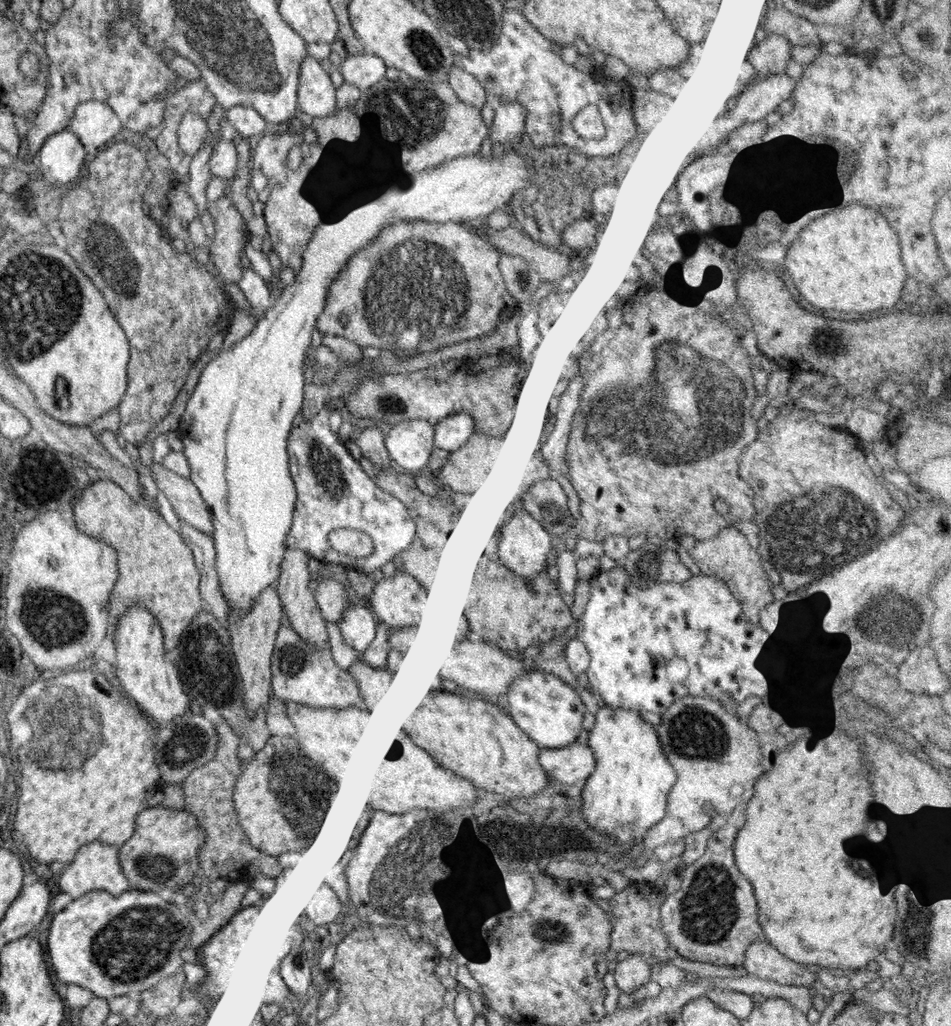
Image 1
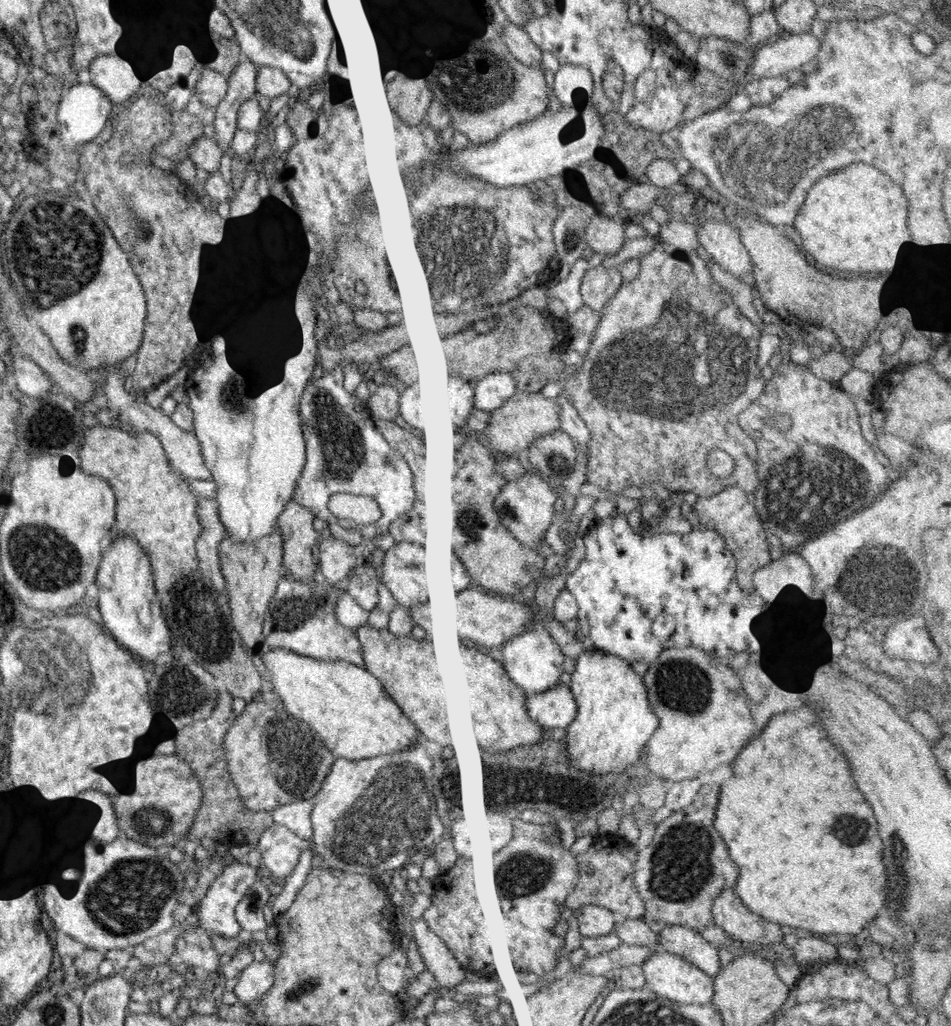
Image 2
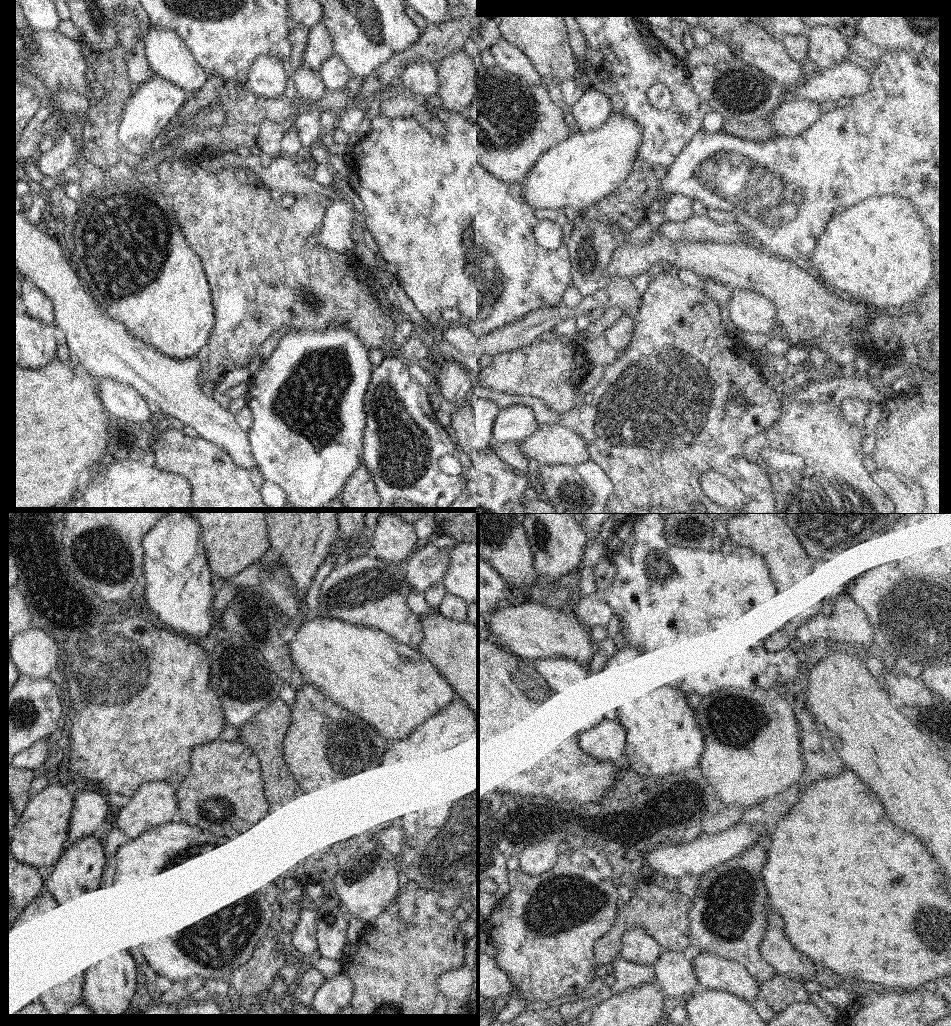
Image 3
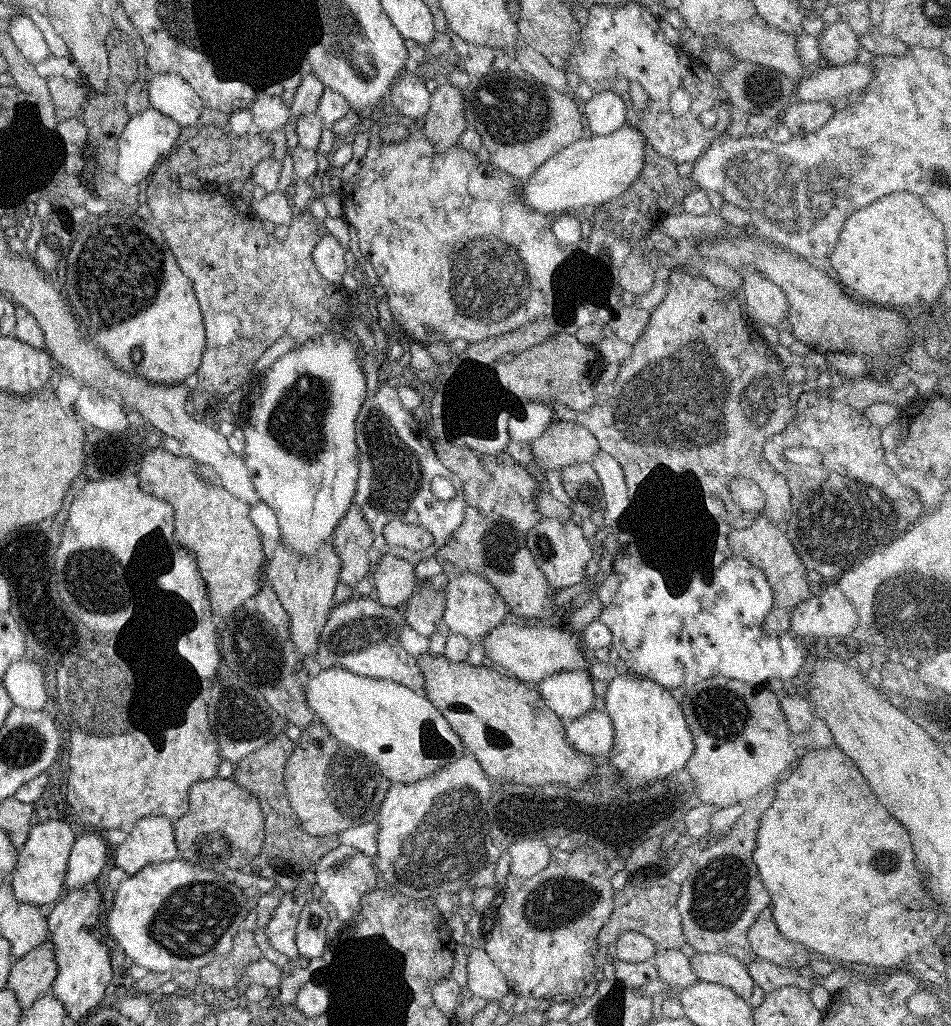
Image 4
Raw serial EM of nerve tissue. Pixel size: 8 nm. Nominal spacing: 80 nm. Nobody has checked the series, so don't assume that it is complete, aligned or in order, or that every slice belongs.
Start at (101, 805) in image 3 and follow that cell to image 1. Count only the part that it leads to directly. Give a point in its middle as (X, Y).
(26, 914)

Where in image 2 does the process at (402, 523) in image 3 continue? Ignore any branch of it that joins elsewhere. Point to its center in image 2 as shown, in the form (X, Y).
(337, 558)

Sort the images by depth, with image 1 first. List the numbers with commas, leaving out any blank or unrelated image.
1, 2, 4, 3

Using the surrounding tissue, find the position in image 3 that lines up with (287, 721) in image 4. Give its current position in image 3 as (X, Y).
(282, 680)

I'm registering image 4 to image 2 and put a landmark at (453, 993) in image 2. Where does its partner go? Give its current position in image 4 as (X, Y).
(506, 1021)

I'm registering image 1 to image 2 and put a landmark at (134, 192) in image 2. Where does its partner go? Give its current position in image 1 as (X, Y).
(113, 236)

